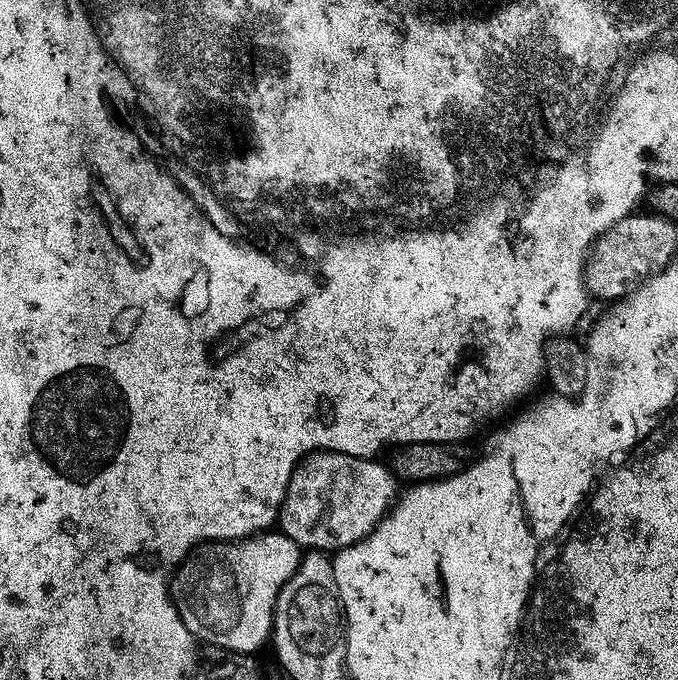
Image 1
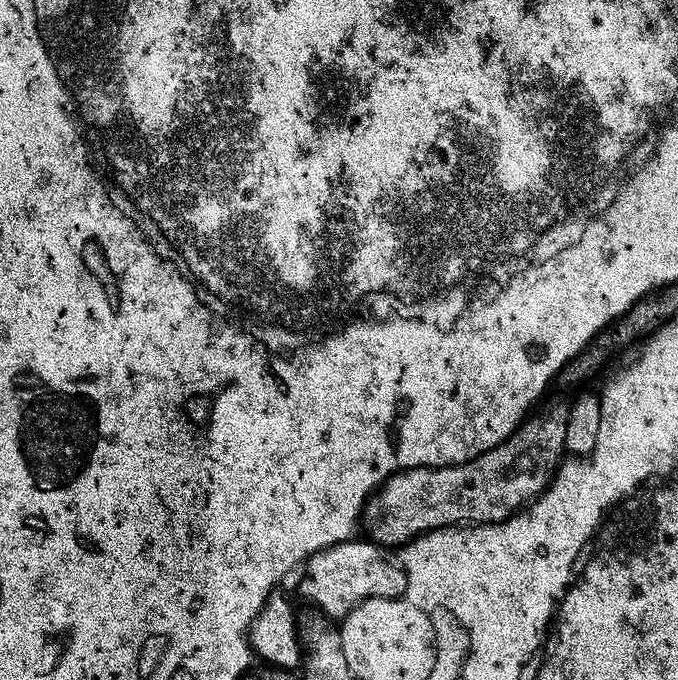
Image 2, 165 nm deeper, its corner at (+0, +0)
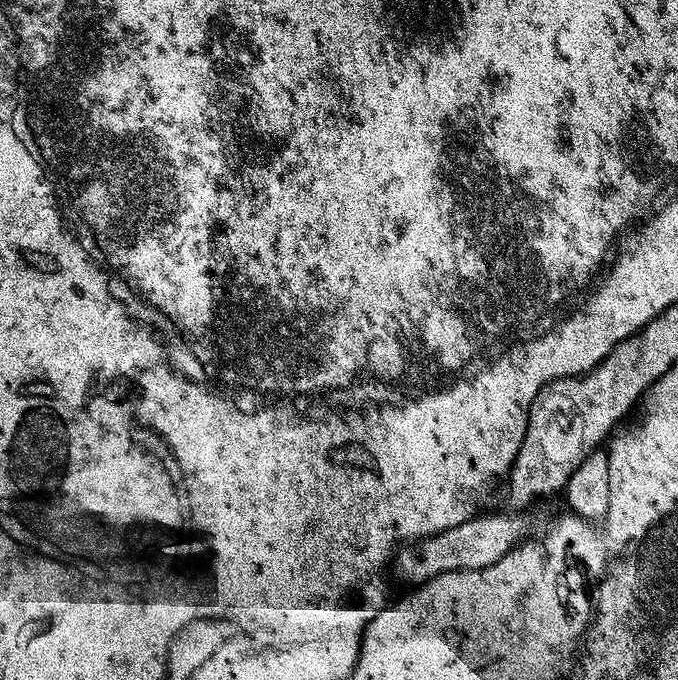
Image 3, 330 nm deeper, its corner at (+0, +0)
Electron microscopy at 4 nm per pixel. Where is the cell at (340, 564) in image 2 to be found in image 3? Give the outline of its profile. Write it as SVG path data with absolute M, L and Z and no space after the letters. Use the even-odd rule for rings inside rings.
M516 510L494 512L490 516L477 514L453 528L442 530L433 536L424 536L415 546L397 547L394 553L394 568L412 586L433 580L442 574L482 570L497 564L511 548L517 547L529 535L528 520Z

